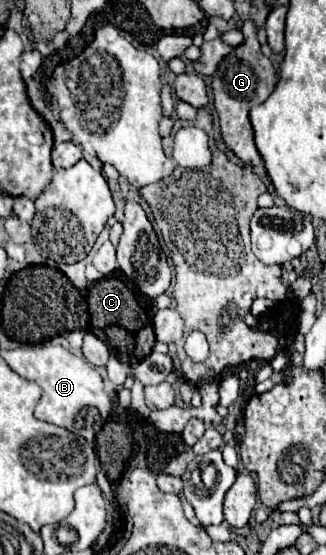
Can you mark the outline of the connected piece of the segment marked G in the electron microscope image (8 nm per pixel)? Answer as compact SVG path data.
M244 21L242 33L246 37L246 43L242 47L236 47L234 49L236 53L228 55L220 63L220 67L212 79L212 93L214 93L214 107L220 117L220 129L222 129L224 143L246 165L256 167L256 165L262 165L262 155L258 153L256 143L254 143L254 129L250 125L250 109L254 105L264 103L270 97L270 93L276 89L278 75L270 63L270 59L264 57L260 51L260 43L256 39L256 27L252 21Z

